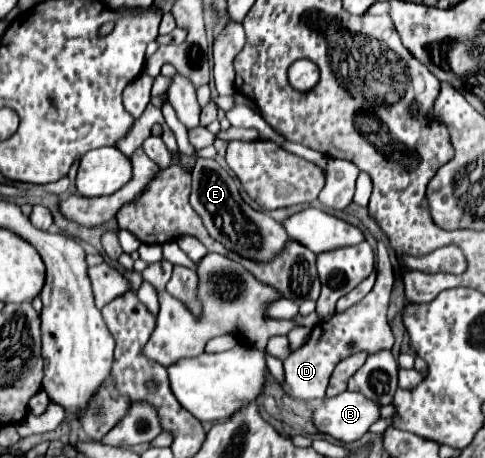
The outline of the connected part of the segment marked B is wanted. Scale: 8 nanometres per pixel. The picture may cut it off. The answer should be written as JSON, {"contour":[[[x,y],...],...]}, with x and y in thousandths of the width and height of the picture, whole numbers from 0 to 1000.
{"contour":[[[724,852],[691,869],[670,869],[666,886],[649,891],[645,900],[645,921],[658,943],[678,948],[703,965],[740,961],[781,913],[786,886]]]}

